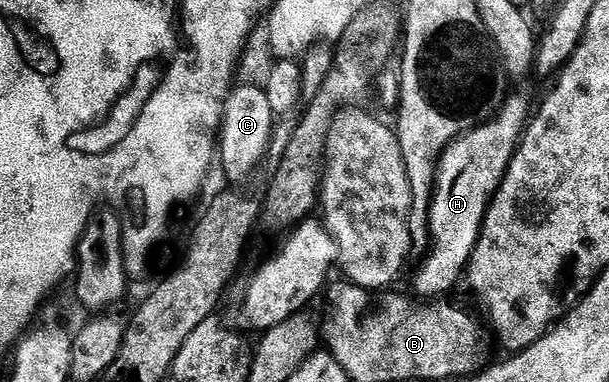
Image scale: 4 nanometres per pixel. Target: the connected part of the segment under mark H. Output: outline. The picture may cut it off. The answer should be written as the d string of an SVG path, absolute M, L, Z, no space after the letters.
M510 93L492 120L482 121L465 131L443 152L437 165L437 181L433 187L433 203L429 205L429 247L417 275L412 293L421 300L437 300L457 281L462 281L469 257L477 246L485 213L493 202L503 176L513 159L517 145L531 121L531 106L525 94Z

